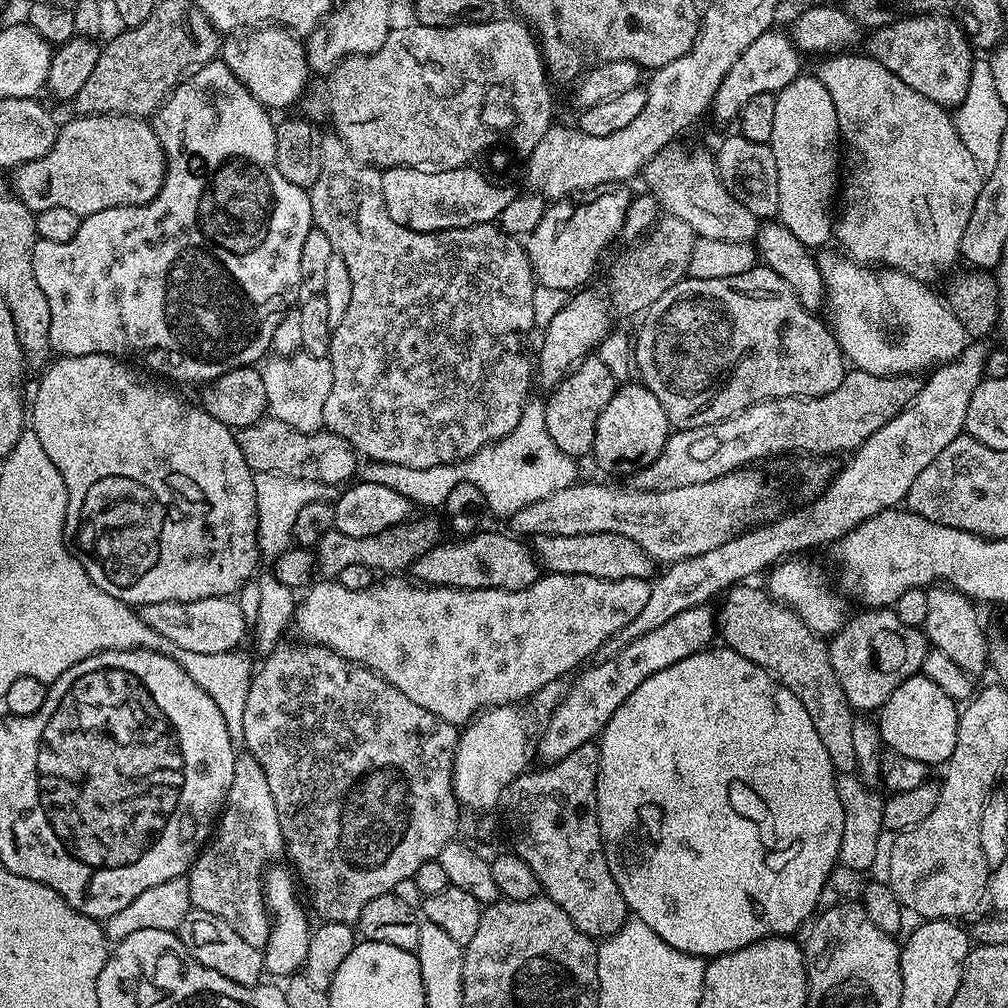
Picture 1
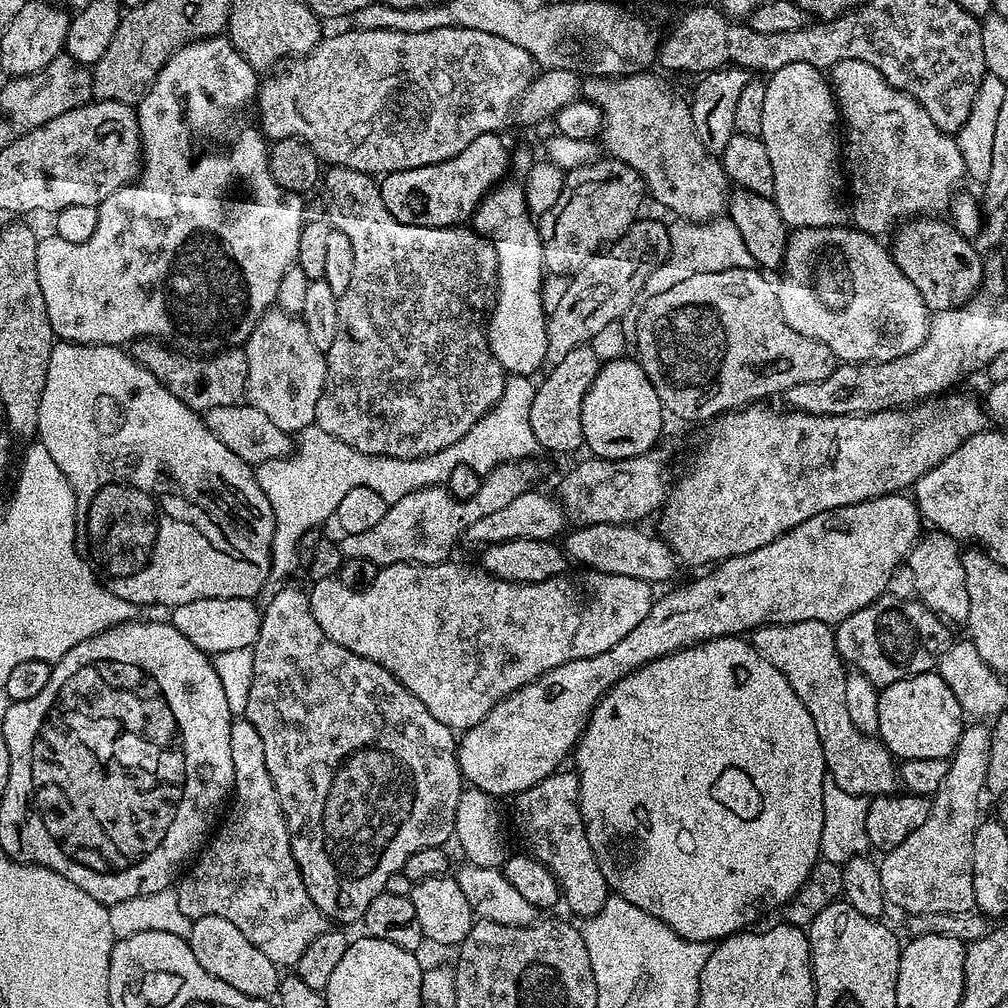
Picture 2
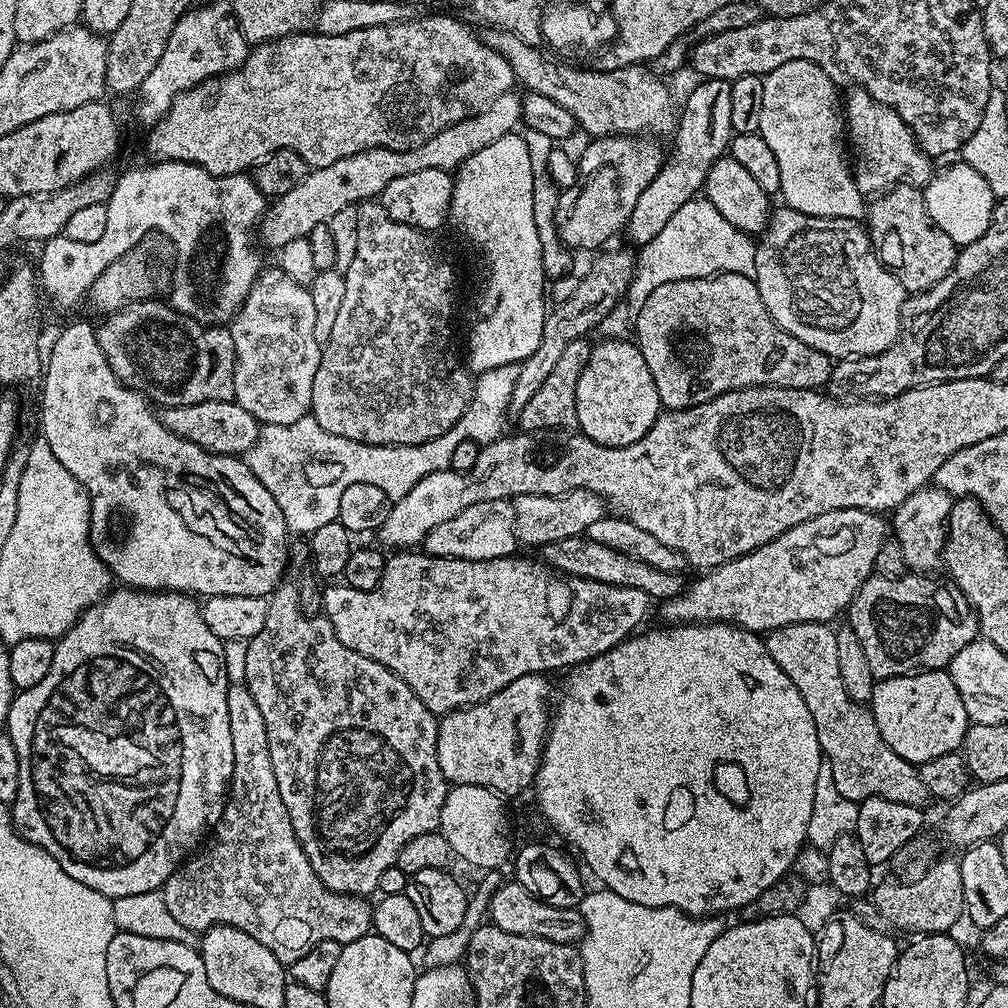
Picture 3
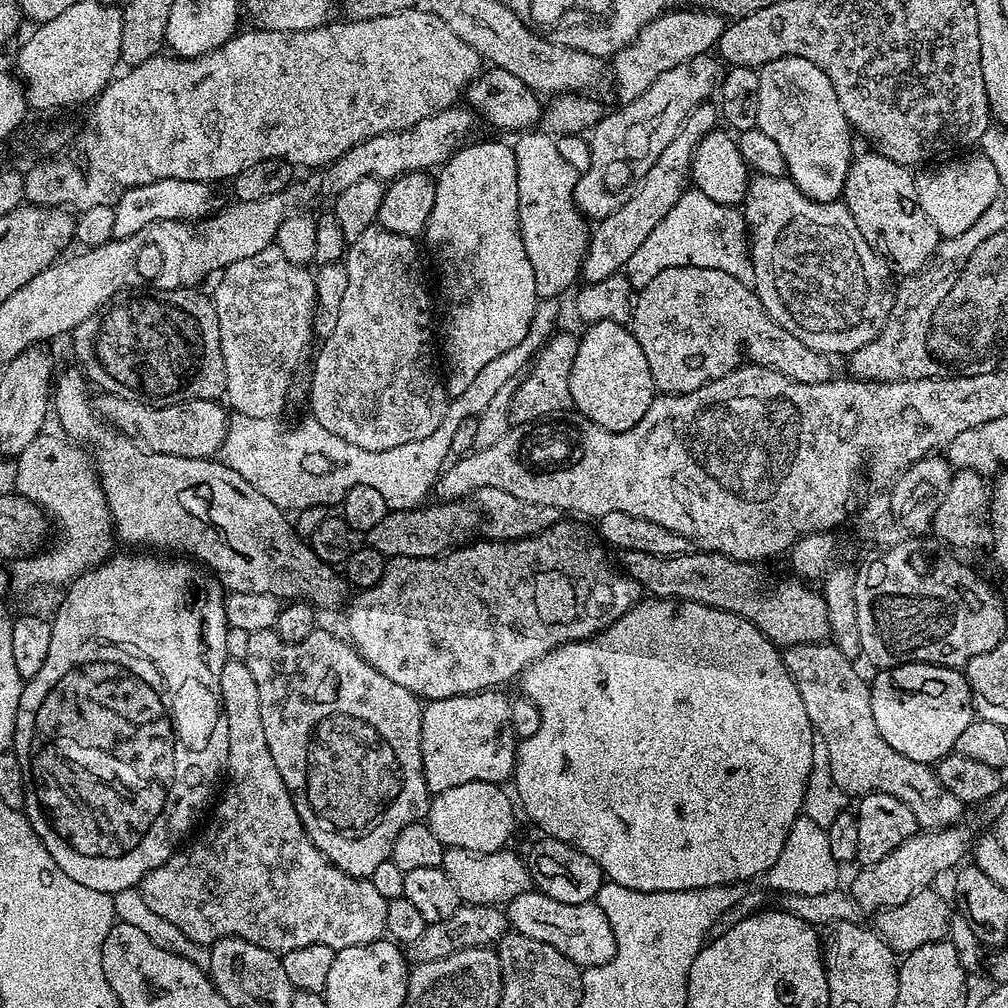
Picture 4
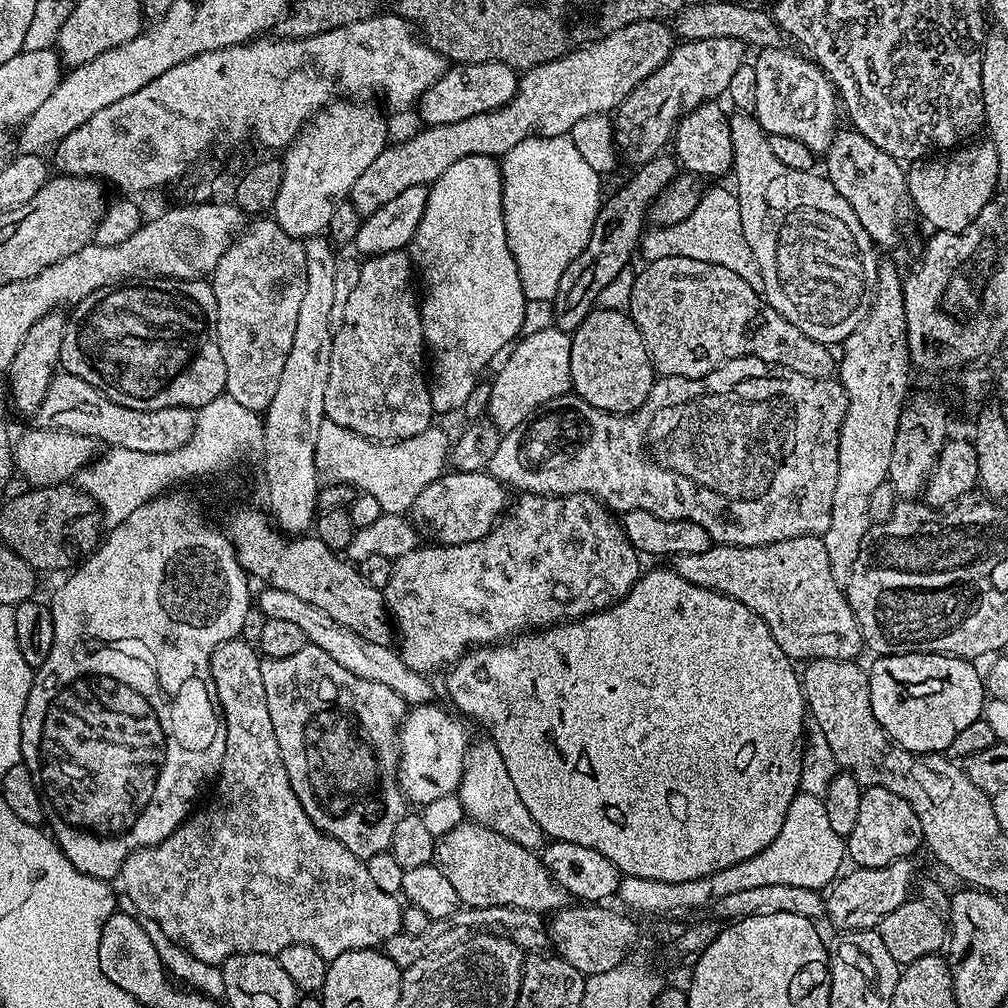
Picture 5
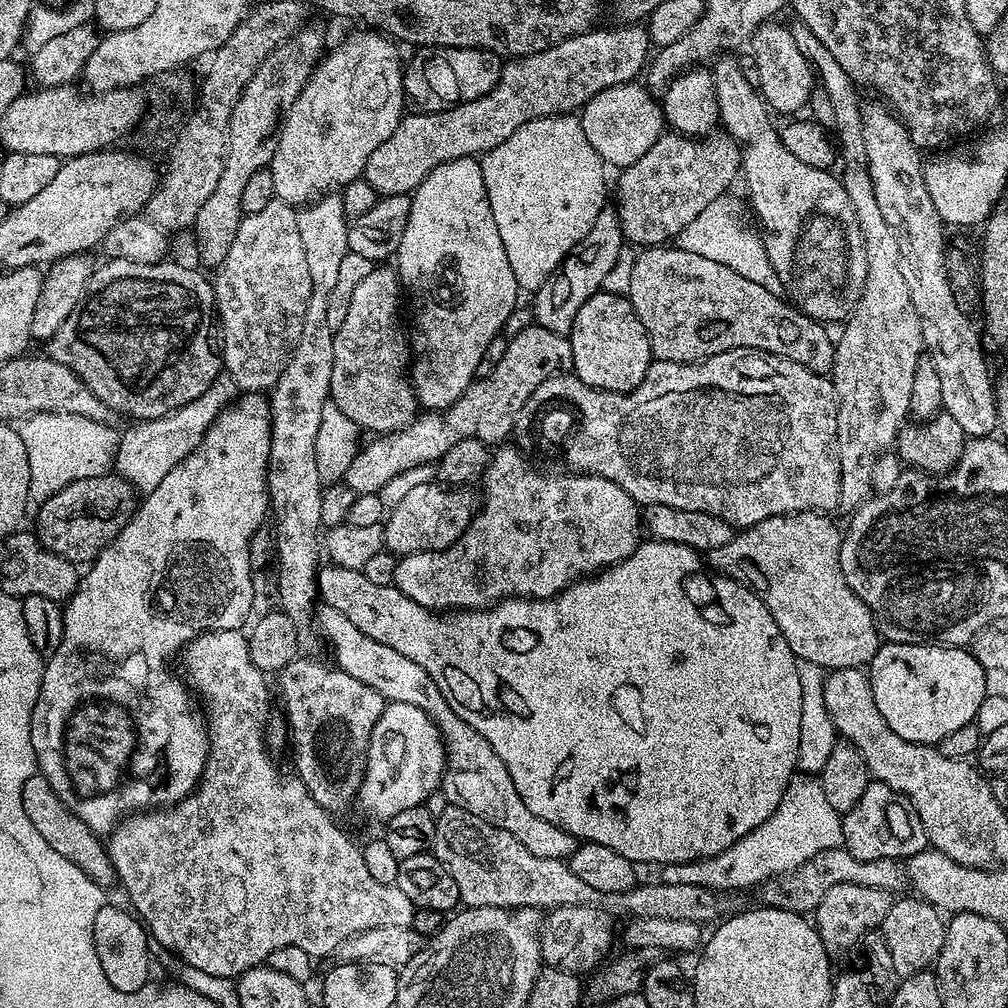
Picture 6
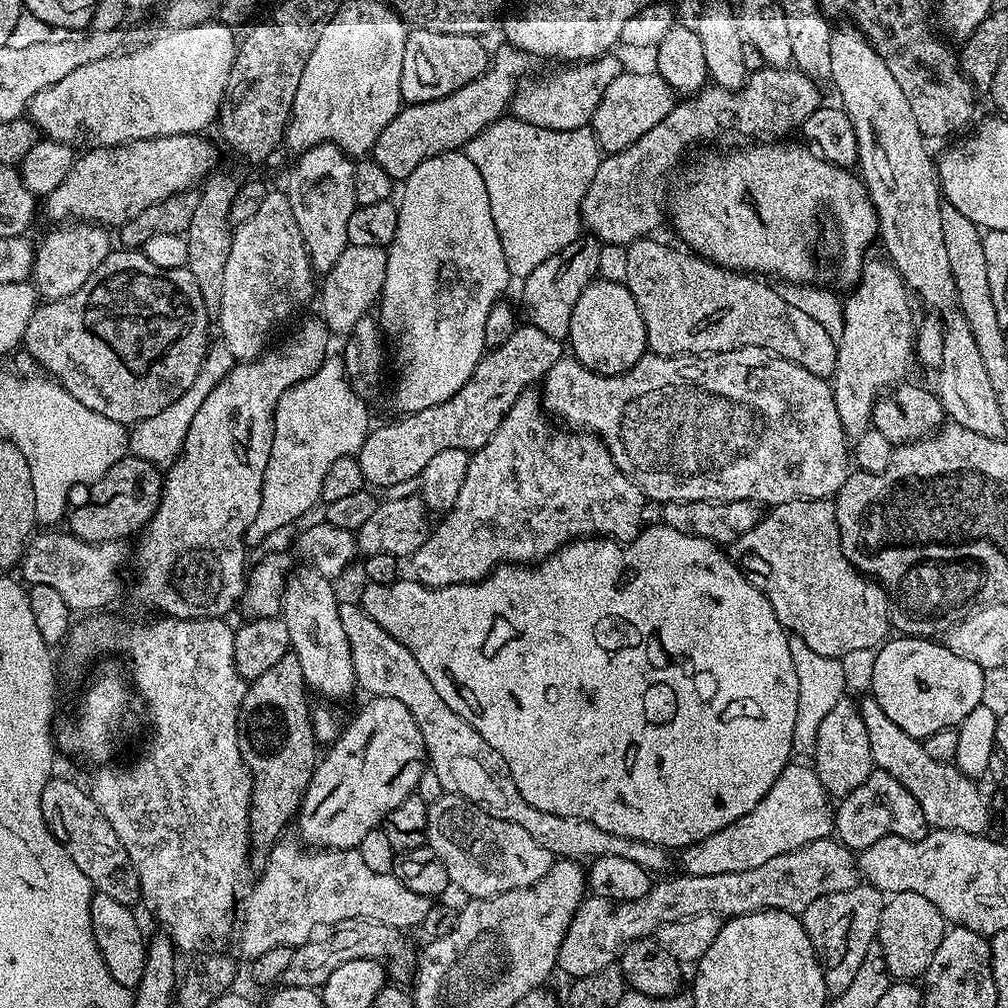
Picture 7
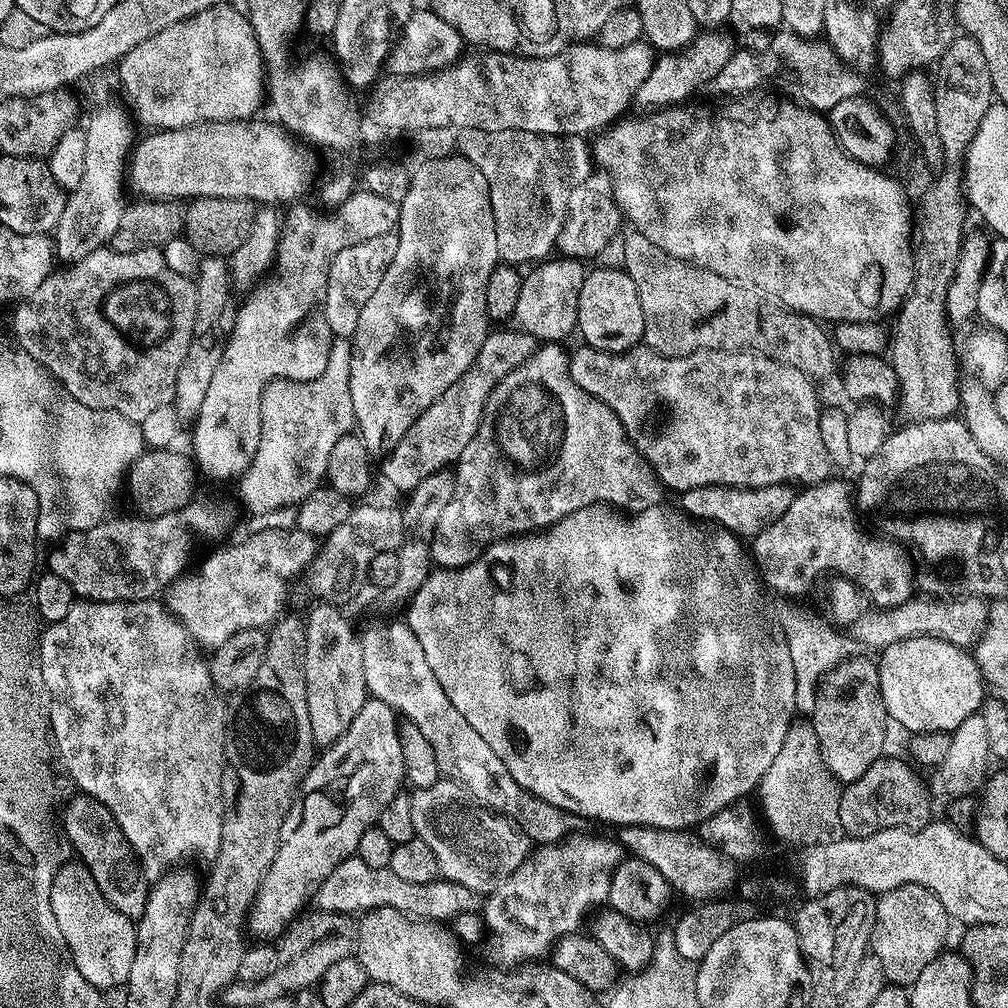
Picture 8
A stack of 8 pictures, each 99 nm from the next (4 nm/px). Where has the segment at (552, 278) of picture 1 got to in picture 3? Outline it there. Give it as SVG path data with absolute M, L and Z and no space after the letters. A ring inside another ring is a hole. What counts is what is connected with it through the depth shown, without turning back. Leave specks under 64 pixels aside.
M639 135L630 136L597 136L589 139L584 153L578 157L578 171L576 181L569 188L563 189L556 198L556 233L558 238L569 249L596 248L604 244L615 232L625 231L630 214L634 212L634 205L642 190L654 182L662 163L660 148L652 138L641 138Z

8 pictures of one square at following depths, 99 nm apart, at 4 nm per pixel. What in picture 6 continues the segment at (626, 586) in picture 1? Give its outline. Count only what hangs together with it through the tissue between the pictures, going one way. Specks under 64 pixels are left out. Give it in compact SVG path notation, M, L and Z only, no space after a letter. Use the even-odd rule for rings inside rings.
M500 446L491 453L488 461L488 468L482 477L484 484L484 500L479 505L478 511L472 517L470 526L460 537L453 542L449 548L443 548L437 552L419 552L409 556L401 556L397 559L394 570L394 583L406 598L418 602L418 606L433 610L484 610L493 604L509 598L531 598L534 600L549 600L552 596L558 595L561 590L568 587L575 580L585 576L591 576L603 569L610 568L614 564L620 564L642 543L642 512L634 498L622 490L622 486L615 484L613 480L607 480L601 476L590 476L586 472L574 472L564 470L561 476L547 476L536 468L531 468L524 461L525 453L519 447Z

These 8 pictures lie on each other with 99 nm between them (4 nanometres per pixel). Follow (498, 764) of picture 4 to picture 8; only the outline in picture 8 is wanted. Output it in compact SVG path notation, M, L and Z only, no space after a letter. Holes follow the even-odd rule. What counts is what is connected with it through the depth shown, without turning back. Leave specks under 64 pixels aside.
M365 700L354 722L346 726L342 738L327 745L321 752L324 753L315 757L312 767L304 776L304 781L300 783L300 789L286 814L286 822L282 822L274 858L264 872L264 877L260 880L258 890L247 909L246 928L247 931L260 936L256 938L272 938L268 936L278 935L288 923L291 925L297 919L296 912L307 900L309 903L310 897L320 887L321 882L343 860L349 860L356 854L358 838L362 838L364 831L379 821L380 811L401 791L400 783L405 783L398 716L381 700Z

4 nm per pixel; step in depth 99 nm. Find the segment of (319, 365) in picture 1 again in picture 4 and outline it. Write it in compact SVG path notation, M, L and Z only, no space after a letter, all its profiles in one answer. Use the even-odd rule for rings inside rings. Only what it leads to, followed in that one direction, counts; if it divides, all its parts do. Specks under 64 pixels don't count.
M273 246L219 273L214 303L226 366L224 396L227 407L237 416L274 420L288 404L292 379L314 341L316 277L308 271Z

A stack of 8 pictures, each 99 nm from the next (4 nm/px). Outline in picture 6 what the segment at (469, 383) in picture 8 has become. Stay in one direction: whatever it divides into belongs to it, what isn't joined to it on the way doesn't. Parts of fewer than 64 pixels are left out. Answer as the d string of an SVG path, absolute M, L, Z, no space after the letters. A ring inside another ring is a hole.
M533 326L522 330L522 334L511 337L506 346L502 362L491 371L489 377L475 379L472 384L454 402L443 411L428 410L417 415L415 420L397 432L385 432L377 435L368 445L357 451L354 462L346 469L343 484L354 490L357 496L374 496L383 493L386 482L405 472L416 464L439 462L442 454L466 438L474 438L489 446L500 446L516 430L516 419L520 416L522 406L546 382L546 378L564 374L572 366L572 342L568 336L554 334Z

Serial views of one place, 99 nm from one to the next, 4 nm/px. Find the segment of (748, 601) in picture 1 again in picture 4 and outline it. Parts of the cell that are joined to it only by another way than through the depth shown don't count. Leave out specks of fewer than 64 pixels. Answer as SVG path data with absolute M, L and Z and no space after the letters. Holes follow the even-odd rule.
M831 642L814 644L795 644L783 649L784 665L798 686L798 694L802 694L802 706L806 706L806 714L810 718L815 735L826 742L826 750L830 754L830 774L834 774L834 782L842 786L849 798L867 796L869 792L881 792L898 798L898 802L906 802L910 806L910 814L914 814L917 825L924 830L939 830L957 823L956 820L966 806L942 782L938 782L935 771L922 762L914 762L906 758L906 754L898 754L882 734L878 734L878 722L874 722L872 709L872 689L867 679L860 677L860 672L853 661L842 654Z

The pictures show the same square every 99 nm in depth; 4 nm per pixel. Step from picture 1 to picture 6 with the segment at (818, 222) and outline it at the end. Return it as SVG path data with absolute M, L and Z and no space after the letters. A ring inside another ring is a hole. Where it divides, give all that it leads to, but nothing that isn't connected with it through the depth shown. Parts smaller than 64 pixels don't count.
M765 22L758 26L750 41L750 52L759 67L758 91L764 97L769 109L776 112L796 114L800 107L811 101L814 91L814 73L808 59L794 46L789 27L783 28L777 22Z

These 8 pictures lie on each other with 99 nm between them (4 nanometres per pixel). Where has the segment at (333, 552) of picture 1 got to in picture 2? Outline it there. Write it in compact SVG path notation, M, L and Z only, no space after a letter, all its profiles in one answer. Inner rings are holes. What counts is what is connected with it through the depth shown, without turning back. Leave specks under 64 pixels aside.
M535 459L512 460L508 464L499 464L481 479L480 489L468 500L457 500L447 487L423 488L398 498L398 502L389 504L386 514L382 514L378 526L362 530L362 534L344 534L339 537L340 552L345 558L370 558L378 565L386 564L442 564L449 559L448 551L464 535L464 531L478 518L510 506L514 498L529 491L536 480Z

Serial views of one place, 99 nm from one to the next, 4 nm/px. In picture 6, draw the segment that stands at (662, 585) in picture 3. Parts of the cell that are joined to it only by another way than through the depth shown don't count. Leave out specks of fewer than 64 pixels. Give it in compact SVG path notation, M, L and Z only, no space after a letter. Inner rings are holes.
M791 512L788 516L771 516L737 531L726 546L718 546L718 550L707 553L706 560L715 571L745 584L764 600L766 610L774 614L774 622L778 622L782 638L786 638L797 658L817 663L825 670L863 669L871 665L874 654L880 649L882 637L866 602L862 602L862 598L846 586L846 578L840 569L842 532L839 527L836 529L832 518L823 512Z

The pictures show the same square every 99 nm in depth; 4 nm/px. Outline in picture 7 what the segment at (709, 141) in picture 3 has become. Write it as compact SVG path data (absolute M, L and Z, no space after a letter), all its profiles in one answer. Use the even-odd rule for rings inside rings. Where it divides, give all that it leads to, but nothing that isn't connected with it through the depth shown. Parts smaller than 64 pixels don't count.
M582 234L570 246L558 250L554 258L546 258L542 266L538 266L526 277L524 284L524 312L527 323L538 330L550 334L550 338L564 342L570 330L570 314L574 314L574 302L582 295L582 290L597 279L600 241L591 234Z

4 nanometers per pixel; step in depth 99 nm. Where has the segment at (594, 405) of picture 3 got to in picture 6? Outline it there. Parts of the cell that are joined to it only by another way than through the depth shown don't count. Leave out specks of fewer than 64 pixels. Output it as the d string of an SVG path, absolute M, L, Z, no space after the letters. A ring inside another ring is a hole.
M596 292L574 318L570 333L572 342L571 371L586 386L600 392L629 392L646 378L646 370L652 365L653 355L646 326L638 318L627 296Z

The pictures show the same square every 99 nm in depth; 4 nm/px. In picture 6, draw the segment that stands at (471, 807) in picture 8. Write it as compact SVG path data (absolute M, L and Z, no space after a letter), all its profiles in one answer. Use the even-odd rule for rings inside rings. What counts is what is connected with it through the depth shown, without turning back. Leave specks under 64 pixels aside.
M451 806L444 808L436 817L431 851L454 877L460 904L469 908L498 906L551 910L562 906L590 906L601 908L613 918L682 918L701 926L734 916L746 908L746 903L740 897L743 895L735 891L703 888L697 884L640 882L635 888L618 894L594 890L594 886L582 882L582 878L578 878L578 874L574 874L565 861L538 858L538 854L530 854L530 850L526 850L526 846L522 846L514 834L506 834L506 830L490 826L490 822L478 818L478 814L470 814L470 810Z

